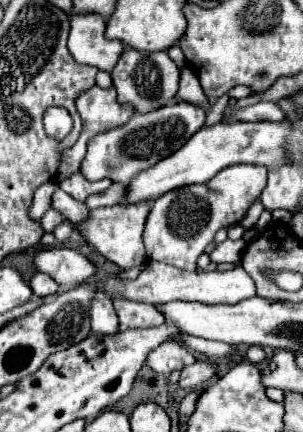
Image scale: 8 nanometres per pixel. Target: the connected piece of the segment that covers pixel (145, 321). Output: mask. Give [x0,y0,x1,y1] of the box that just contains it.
[112,299,164,331]

